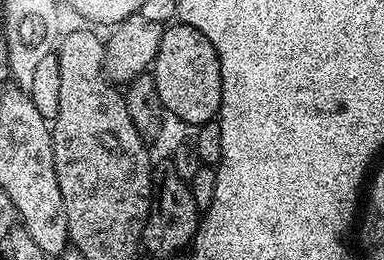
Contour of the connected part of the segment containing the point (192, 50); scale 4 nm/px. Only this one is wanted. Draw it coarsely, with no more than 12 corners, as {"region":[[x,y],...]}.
{"region":[[181,21],[152,61],[163,108],[180,122],[217,120],[220,61]]}

